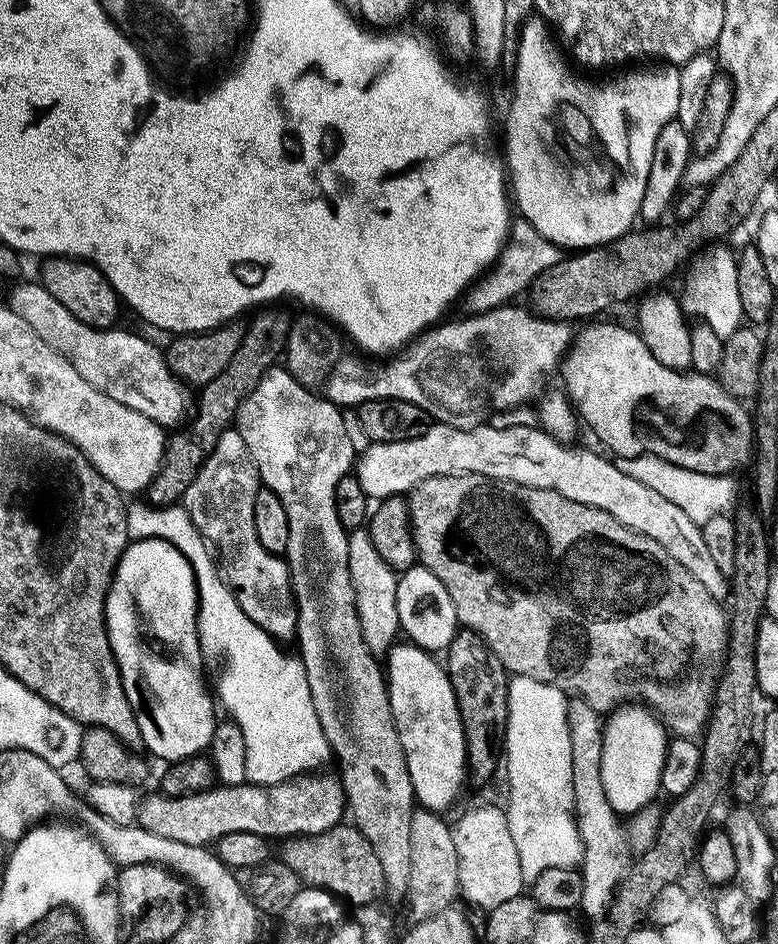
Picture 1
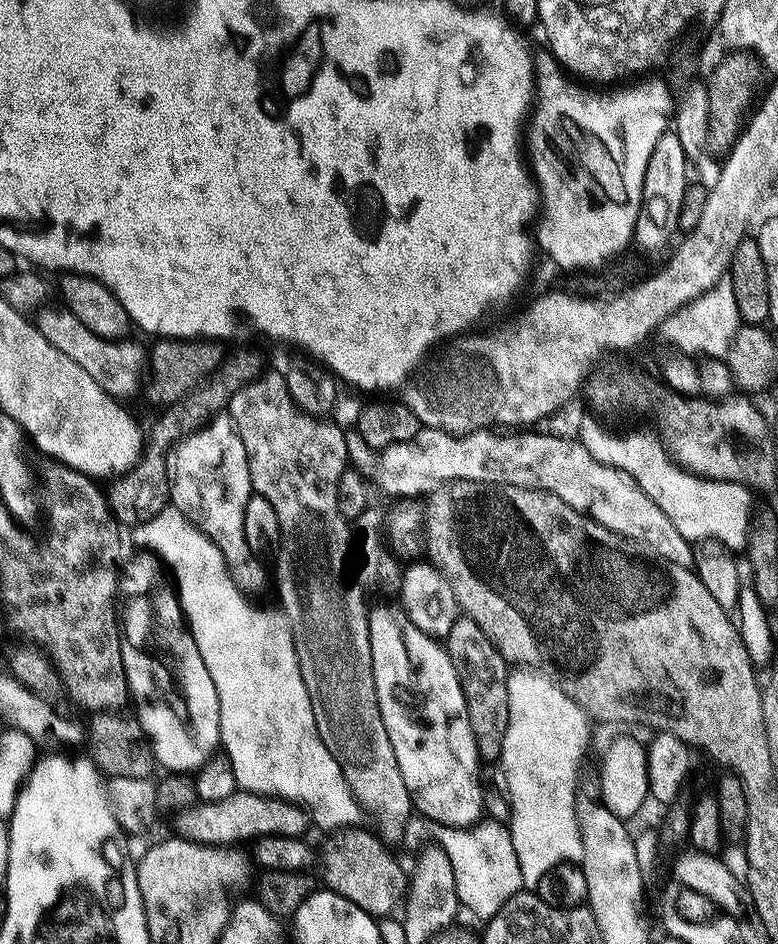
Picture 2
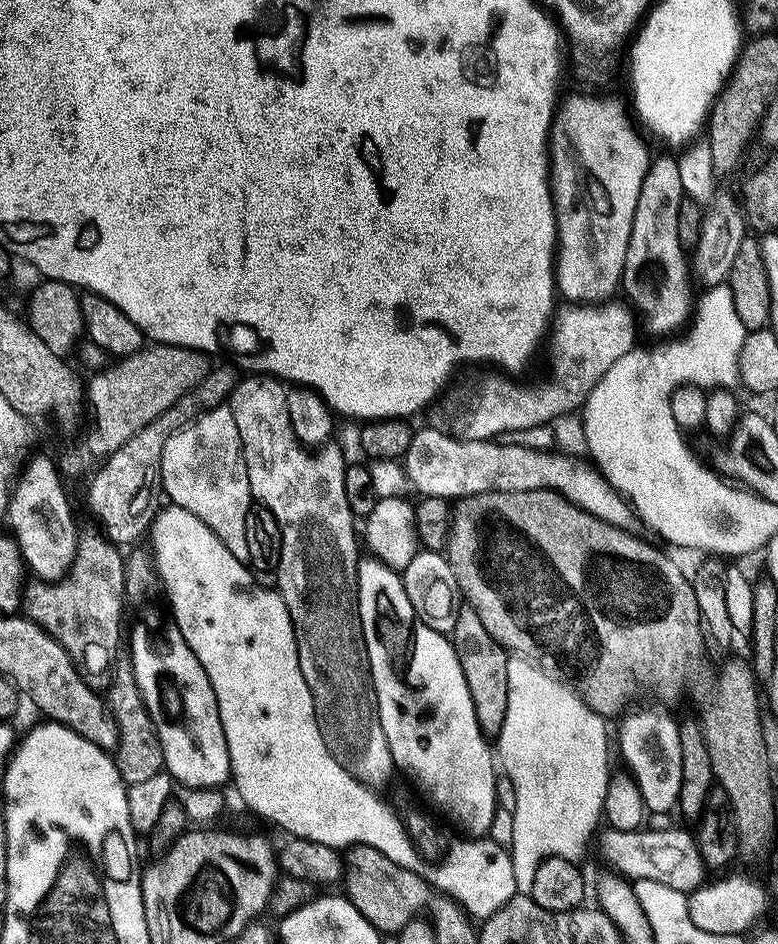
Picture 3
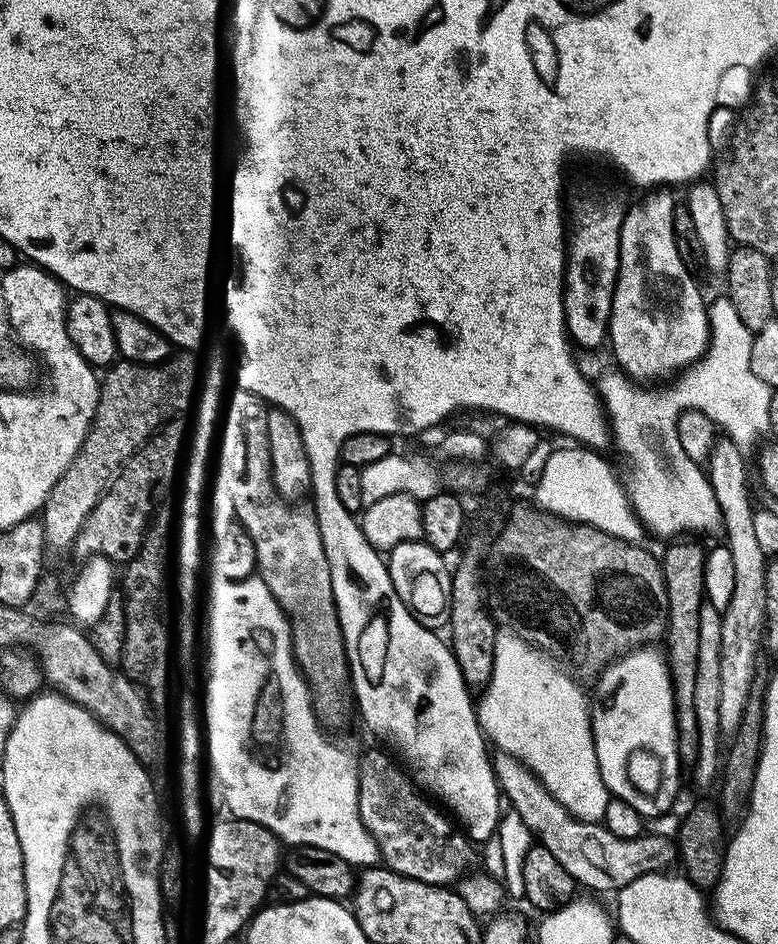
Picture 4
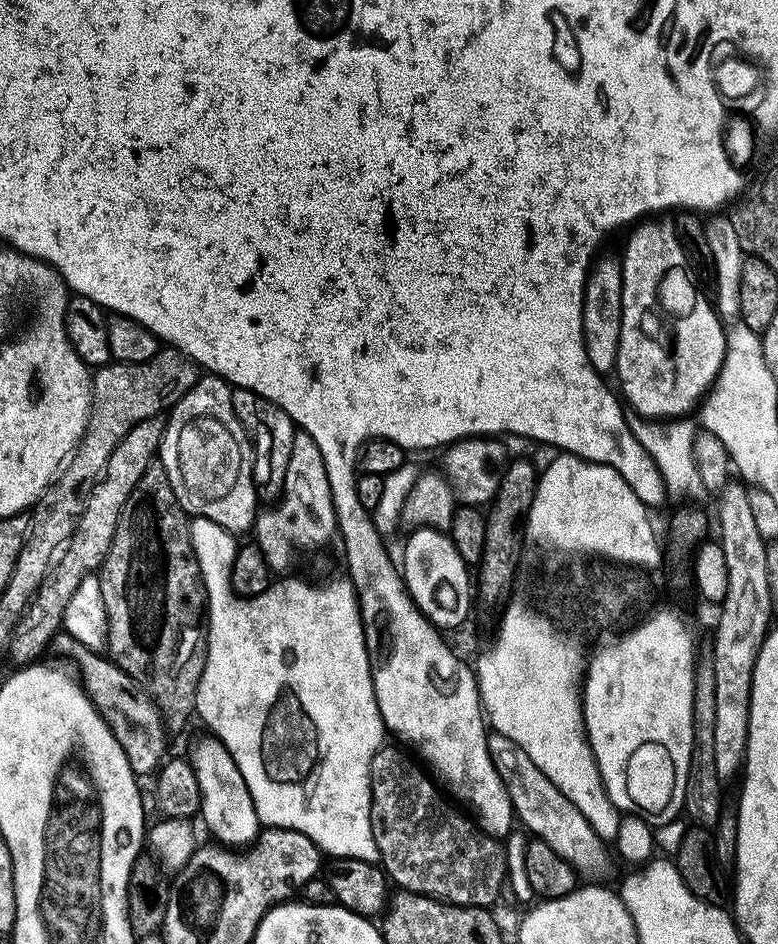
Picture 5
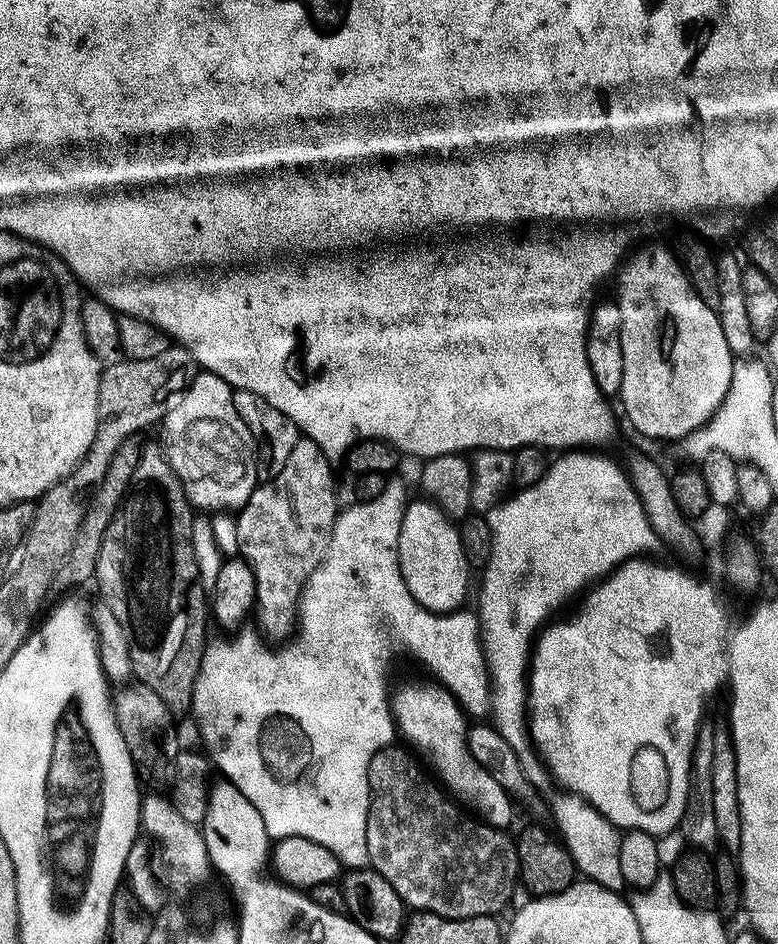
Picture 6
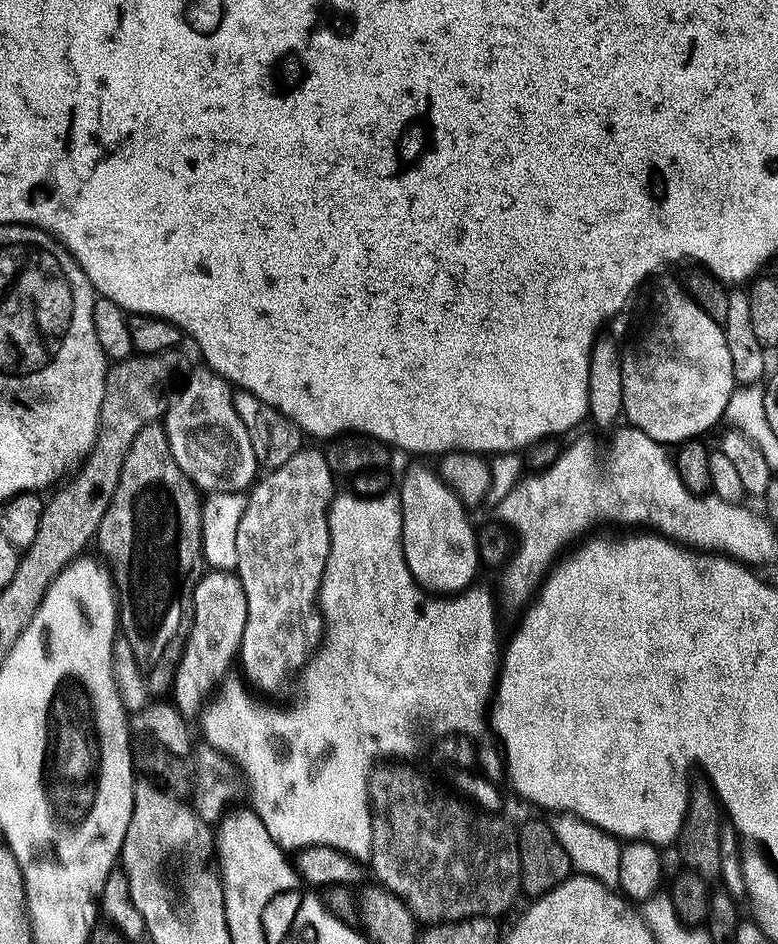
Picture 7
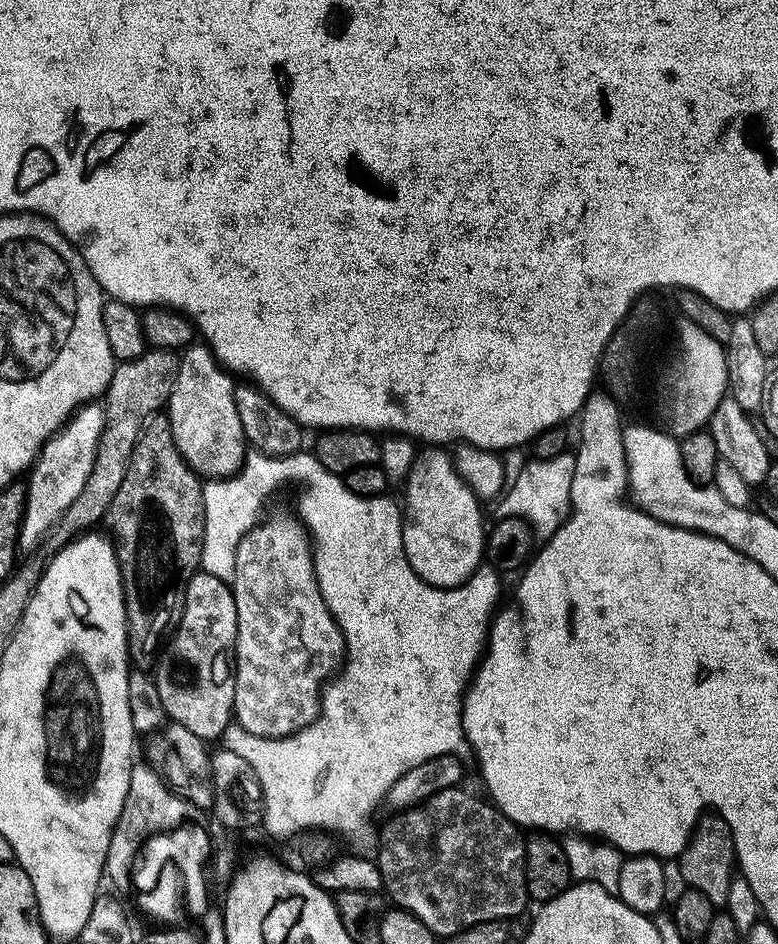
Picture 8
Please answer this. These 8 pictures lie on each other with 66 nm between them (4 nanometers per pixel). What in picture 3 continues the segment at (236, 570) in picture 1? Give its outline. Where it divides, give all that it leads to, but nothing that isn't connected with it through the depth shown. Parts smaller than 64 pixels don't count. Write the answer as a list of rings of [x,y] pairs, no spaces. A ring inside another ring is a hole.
[[[223,406],[205,412],[192,424],[174,433],[165,446],[162,454],[163,495],[172,500],[171,503],[182,510],[190,510],[194,518],[206,522],[214,534],[234,554],[234,558],[250,561],[250,542],[246,542],[246,518],[254,507],[254,497],[251,494],[250,478],[244,461],[244,447],[240,441],[237,423],[231,407]]]

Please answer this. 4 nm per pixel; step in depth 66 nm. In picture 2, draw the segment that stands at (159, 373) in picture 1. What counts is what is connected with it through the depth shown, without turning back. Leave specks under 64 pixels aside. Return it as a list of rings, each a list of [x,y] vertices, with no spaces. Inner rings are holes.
[[[70,310],[46,311],[39,313],[41,316],[40,320],[38,319],[38,327],[41,334],[45,336],[46,341],[66,354],[71,361],[78,362],[78,365],[100,384],[102,390],[120,400],[138,395],[143,388],[145,391],[146,373],[150,368],[150,356],[145,349],[143,352],[138,345],[132,344],[133,342],[98,338],[98,334],[86,330],[86,326],[82,326],[82,322],[78,322],[78,318]]]

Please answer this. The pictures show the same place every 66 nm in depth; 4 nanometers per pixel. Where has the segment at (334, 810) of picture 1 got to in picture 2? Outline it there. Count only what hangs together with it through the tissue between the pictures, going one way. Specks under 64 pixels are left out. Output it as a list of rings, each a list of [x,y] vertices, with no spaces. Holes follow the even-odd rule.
[[[237,791],[230,797],[216,803],[199,803],[193,805],[176,817],[175,832],[181,839],[194,841],[196,844],[212,847],[233,847],[260,840],[262,837],[284,836],[303,837],[311,819],[305,809],[299,805],[289,804],[285,800],[254,795],[252,792]]]

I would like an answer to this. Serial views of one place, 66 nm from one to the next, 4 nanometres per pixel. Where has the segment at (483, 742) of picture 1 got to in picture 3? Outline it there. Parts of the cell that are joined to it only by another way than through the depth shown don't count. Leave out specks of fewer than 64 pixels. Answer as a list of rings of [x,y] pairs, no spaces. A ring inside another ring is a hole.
[[[469,606],[461,607],[454,630],[450,633],[450,639],[456,648],[458,662],[462,662],[462,674],[466,674],[466,686],[470,686],[470,698],[474,698],[478,726],[485,736],[498,738],[506,722],[510,696],[510,678],[508,677],[510,653],[493,638],[490,630],[486,630],[482,618],[478,618],[478,610]]]

